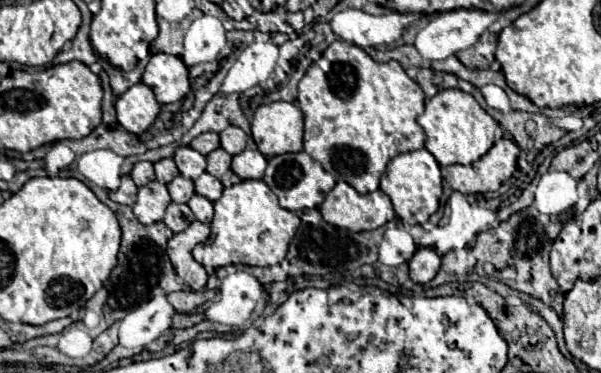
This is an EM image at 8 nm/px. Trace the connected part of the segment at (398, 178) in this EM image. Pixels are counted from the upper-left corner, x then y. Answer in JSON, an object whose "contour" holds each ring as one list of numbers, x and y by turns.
{"contour":[[425,148,397,154,381,176,381,190,391,198,397,216,407,224,425,224,431,214,439,208,441,198,441,172,439,164]]}

